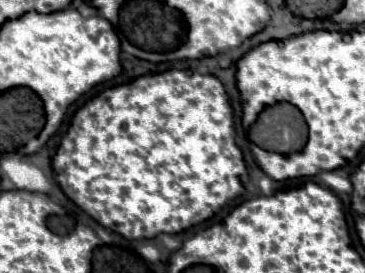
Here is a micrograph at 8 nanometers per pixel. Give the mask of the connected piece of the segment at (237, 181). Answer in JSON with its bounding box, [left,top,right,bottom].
[53,70,249,240]

